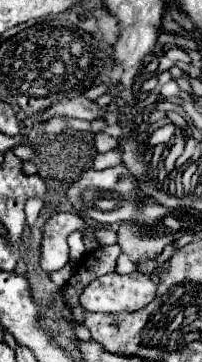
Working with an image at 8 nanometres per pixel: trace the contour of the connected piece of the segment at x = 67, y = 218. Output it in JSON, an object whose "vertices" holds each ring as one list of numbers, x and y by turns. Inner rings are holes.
{"vertices":[[55,213,43,225,43,245,41,245,41,267,47,273,59,271,69,261,67,237,73,231,81,231,85,221,73,213]]}

